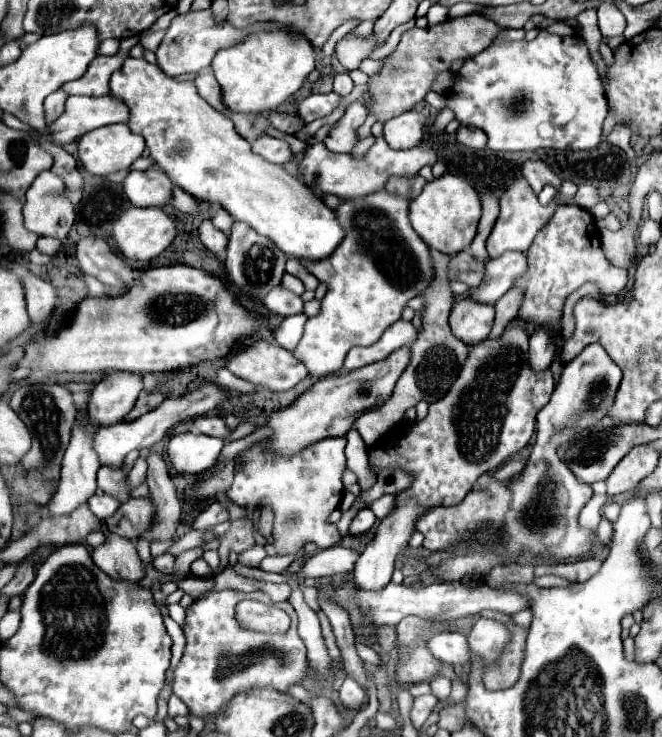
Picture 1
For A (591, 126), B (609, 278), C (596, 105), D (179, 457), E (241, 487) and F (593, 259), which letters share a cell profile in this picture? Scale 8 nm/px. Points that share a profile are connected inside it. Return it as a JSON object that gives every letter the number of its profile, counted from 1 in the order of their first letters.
{"A":1,"B":2,"C":1,"D":3,"E":4,"F":2}

